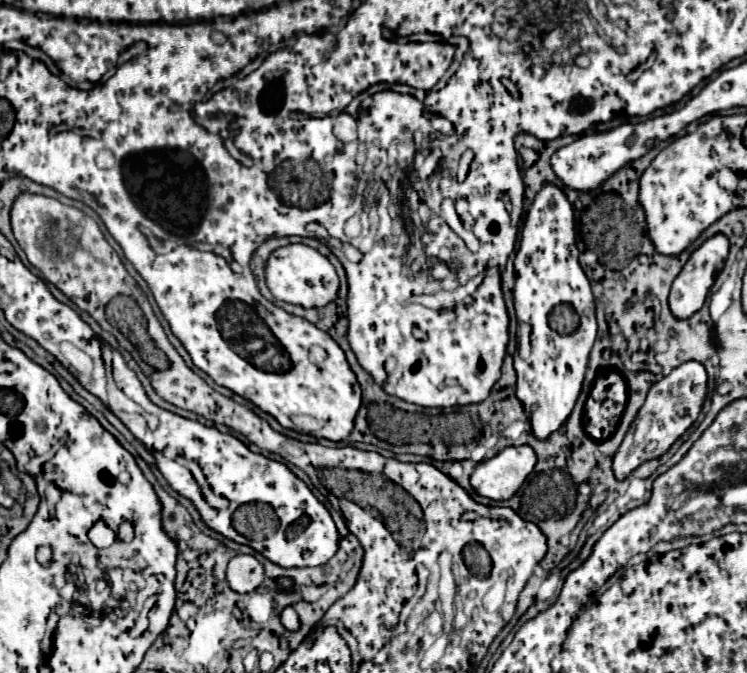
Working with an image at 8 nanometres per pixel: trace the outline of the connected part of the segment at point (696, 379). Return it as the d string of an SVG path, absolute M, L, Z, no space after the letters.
M688 360L680 364L680 368L674 368L668 376L664 376L656 384L652 384L646 402L638 410L634 424L630 426L622 444L618 446L618 452L614 454L612 472L616 480L628 478L630 472L638 468L642 462L660 458L694 424L706 398L706 380L708 380L706 368L696 360Z

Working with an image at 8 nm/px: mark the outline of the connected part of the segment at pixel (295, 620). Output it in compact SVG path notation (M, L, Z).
M288 606L284 612L282 612L282 624L286 630L298 630L300 626L300 618L296 614L296 610L292 606Z

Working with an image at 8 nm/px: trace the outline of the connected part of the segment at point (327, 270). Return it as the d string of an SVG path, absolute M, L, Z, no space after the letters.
M288 244L270 254L266 262L266 282L276 300L302 308L322 308L338 296L338 274L330 260L306 260L306 246Z

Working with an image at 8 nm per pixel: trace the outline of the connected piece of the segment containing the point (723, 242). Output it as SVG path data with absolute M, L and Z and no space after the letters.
M720 232L720 234L714 234L712 238L708 238L700 248L696 248L690 254L688 262L684 264L684 268L676 276L672 290L670 290L670 310L676 318L680 318L680 320L690 318L694 312L698 312L702 308L706 294L716 280L716 274L724 268L724 262L726 262L726 256L728 256L728 246L730 244L728 244L726 236L722 236L722 232Z

